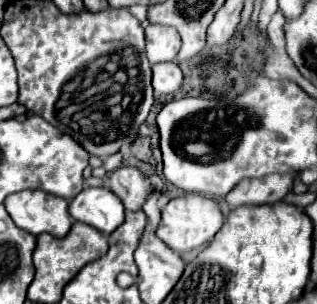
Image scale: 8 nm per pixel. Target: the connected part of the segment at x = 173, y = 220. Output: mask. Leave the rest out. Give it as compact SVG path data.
M186 193L186 195L170 199L168 205L162 209L162 219L156 229L156 237L160 237L172 251L184 253L184 251L192 251L192 249L198 249L210 243L222 225L224 225L224 217L214 199Z

